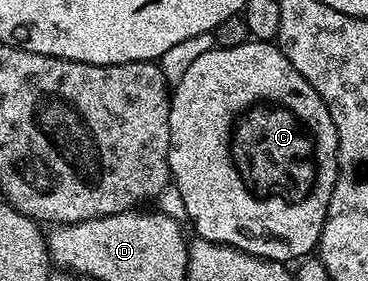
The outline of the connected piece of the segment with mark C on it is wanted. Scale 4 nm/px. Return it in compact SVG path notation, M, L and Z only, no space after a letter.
M249 39L244 45L230 47L229 49L215 48L206 51L206 55L194 59L190 63L186 75L175 82L170 93L170 151L168 152L168 171L171 180L181 192L182 200L187 211L187 220L192 221L196 228L197 238L213 241L219 245L233 245L244 253L255 257L265 257L268 261L281 263L295 262L304 259L308 253L317 248L322 235L324 219L328 214L328 203L336 182L336 128L330 119L330 111L326 103L318 95L306 79L302 79L300 72L286 59L286 55L275 44L266 41L253 41Z

